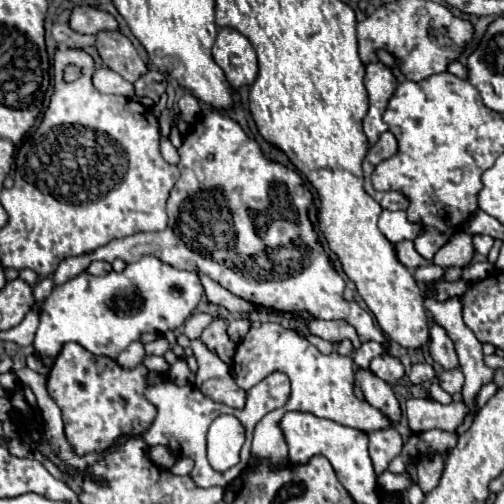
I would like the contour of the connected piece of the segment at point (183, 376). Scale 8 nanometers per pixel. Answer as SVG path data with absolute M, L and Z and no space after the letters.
M178 358L176 360L176 364L172 366L172 370L170 370L170 376L174 378L174 380L192 380L192 372L188 370L188 364L182 360L182 358Z

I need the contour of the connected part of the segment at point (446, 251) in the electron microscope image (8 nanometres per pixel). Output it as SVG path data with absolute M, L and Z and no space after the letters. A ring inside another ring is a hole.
M458 232L452 236L452 240L440 248L440 252L434 256L434 264L450 268L466 268L474 258L474 246L472 246L472 236L468 232Z

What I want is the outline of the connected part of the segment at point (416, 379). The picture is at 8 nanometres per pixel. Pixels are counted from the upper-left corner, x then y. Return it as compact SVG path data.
M414 364L410 370L410 382L412 384L420 384L424 380L432 380L434 378L434 370L430 364Z

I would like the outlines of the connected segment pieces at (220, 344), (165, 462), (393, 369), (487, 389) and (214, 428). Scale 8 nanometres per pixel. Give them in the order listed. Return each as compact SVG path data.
M214 316L212 324L202 332L200 340L202 340L210 350L214 350L214 352L220 356L222 362L232 364L236 344L230 340L230 336L228 336L228 322L226 322L222 316Z
M154 446L154 448L150 448L150 460L156 464L156 466L160 466L160 468L170 468L172 464L174 464L174 458L172 458L172 454L168 452L168 448L164 448L164 446Z
M382 354L370 362L370 372L388 384L396 384L396 380L400 380L404 376L404 366L400 364L398 358L394 358L390 354Z
M490 382L490 384L486 384L486 386L482 386L482 390L480 390L480 394L476 396L476 406L478 408L482 408L492 396L494 396L494 392L498 390L498 386L494 384L494 382Z
M220 416L208 430L208 460L214 470L226 472L240 462L244 426L234 416Z

